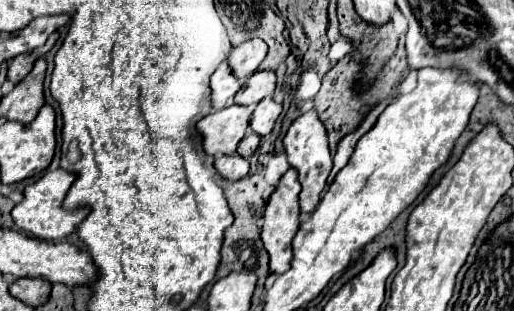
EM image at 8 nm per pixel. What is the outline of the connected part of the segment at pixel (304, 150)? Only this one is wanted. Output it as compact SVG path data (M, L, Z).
M316 111L304 113L302 117L298 117L290 125L290 129L284 137L284 149L288 155L288 163L292 169L298 171L298 181L302 185L300 211L302 211L302 215L310 215L322 199L322 191L326 189L326 177L330 175L330 169L332 169L332 155L328 151L328 137L326 137L324 125L320 123Z

